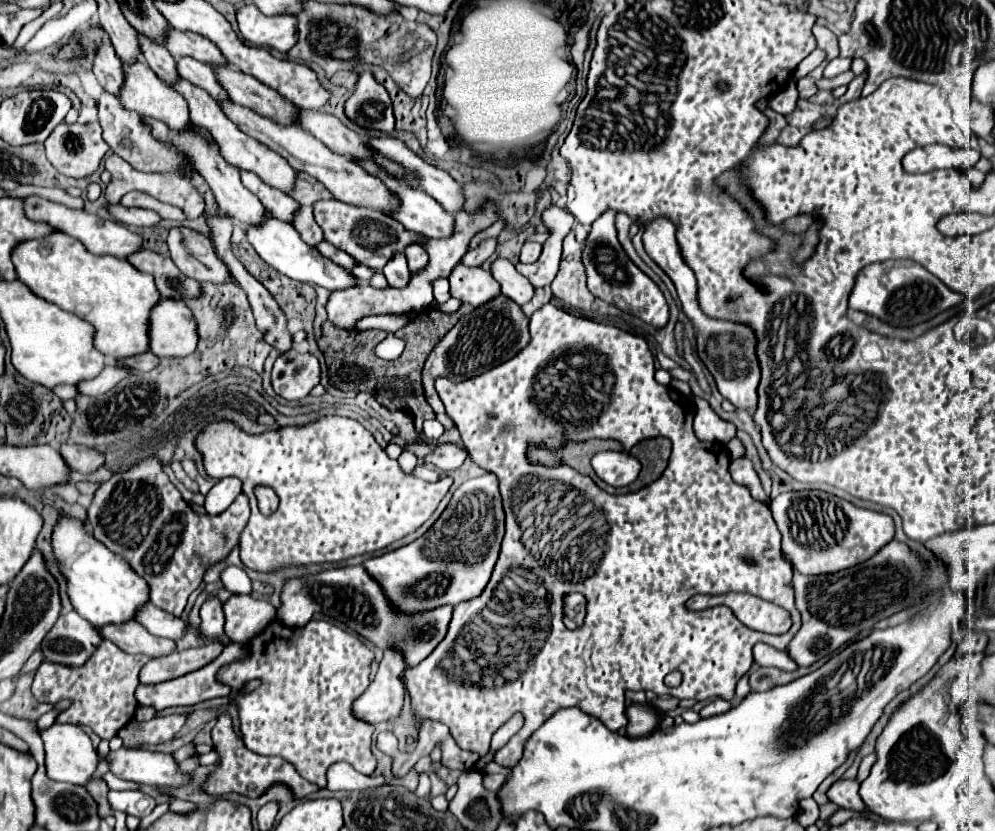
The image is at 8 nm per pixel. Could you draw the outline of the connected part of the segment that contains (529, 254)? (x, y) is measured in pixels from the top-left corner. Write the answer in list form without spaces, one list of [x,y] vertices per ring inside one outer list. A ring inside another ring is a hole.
[[[526,242],[524,248],[522,248],[522,254],[520,254],[520,260],[522,262],[536,262],[540,252],[542,252],[542,244],[538,244],[538,242]]]

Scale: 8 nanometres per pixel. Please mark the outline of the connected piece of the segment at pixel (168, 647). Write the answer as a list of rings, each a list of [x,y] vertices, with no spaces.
[[[128,620],[124,624],[108,624],[100,628],[100,634],[106,640],[112,640],[118,648],[128,654],[144,654],[152,658],[168,656],[176,650],[176,642],[160,636],[152,636],[140,622]]]

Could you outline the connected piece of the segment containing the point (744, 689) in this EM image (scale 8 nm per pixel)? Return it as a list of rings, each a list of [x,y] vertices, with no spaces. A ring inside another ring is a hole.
[[[744,676],[738,684],[736,684],[736,696],[734,696],[734,700],[732,700],[732,704],[734,706],[738,706],[746,696],[750,694],[750,686],[748,686],[748,676]]]

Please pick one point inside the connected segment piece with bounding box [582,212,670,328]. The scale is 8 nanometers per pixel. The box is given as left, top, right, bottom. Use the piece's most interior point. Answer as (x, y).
(612, 276)

